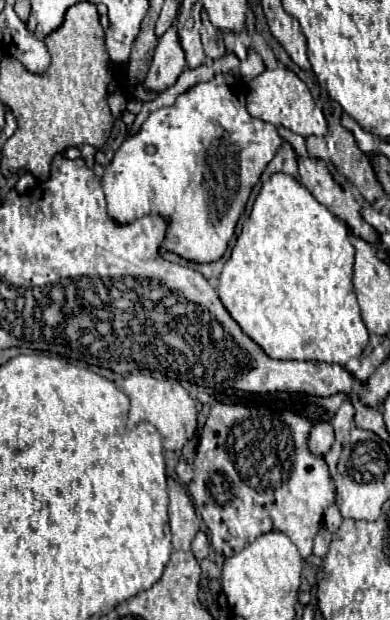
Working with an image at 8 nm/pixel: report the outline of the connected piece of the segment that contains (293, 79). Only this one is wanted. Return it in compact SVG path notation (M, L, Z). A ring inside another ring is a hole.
M278 66L274 70L264 70L264 74L256 76L250 82L246 108L254 118L264 120L264 122L274 124L274 126L284 126L284 128L288 128L304 138L312 136L312 134L324 136L328 132L326 118L324 118L322 110L316 106L316 102L312 100L308 86L292 70L288 70L284 66Z

